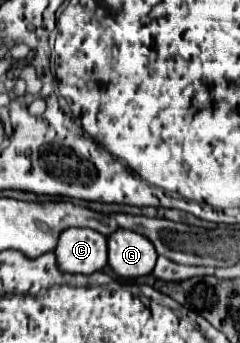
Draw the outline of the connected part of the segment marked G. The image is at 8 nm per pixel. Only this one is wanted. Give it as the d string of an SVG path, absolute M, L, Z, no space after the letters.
M116 230L108 236L108 264L120 278L148 276L156 264L156 250L150 240L132 230Z

